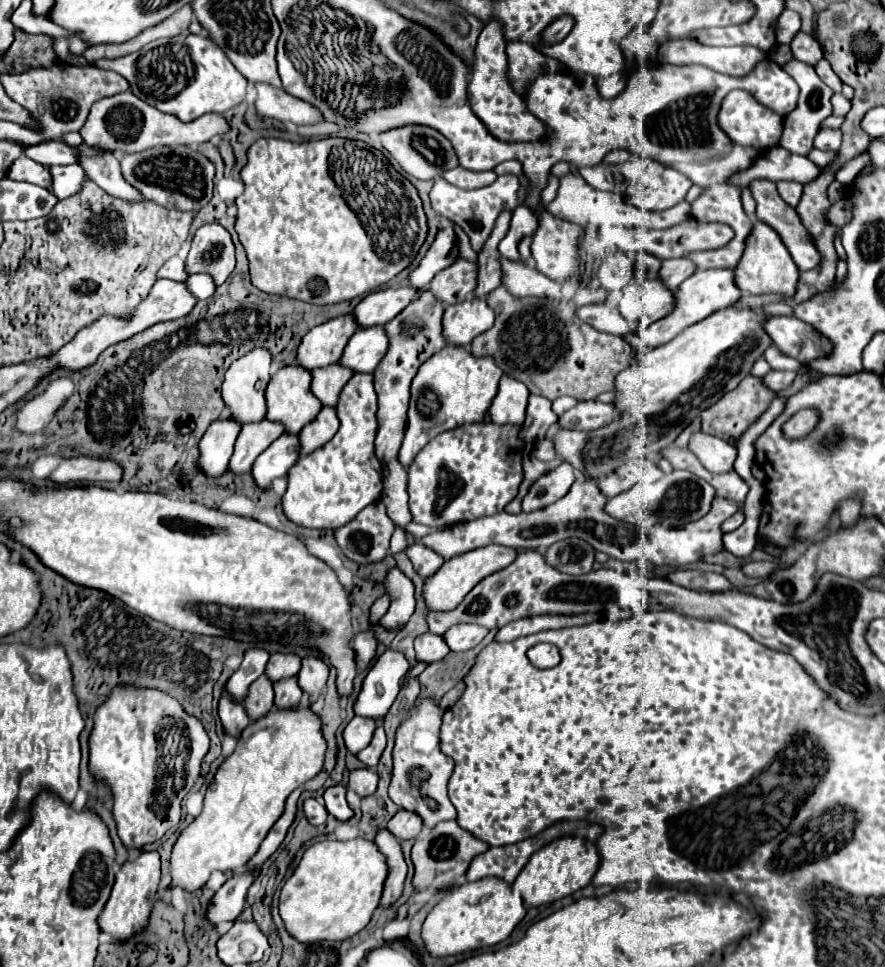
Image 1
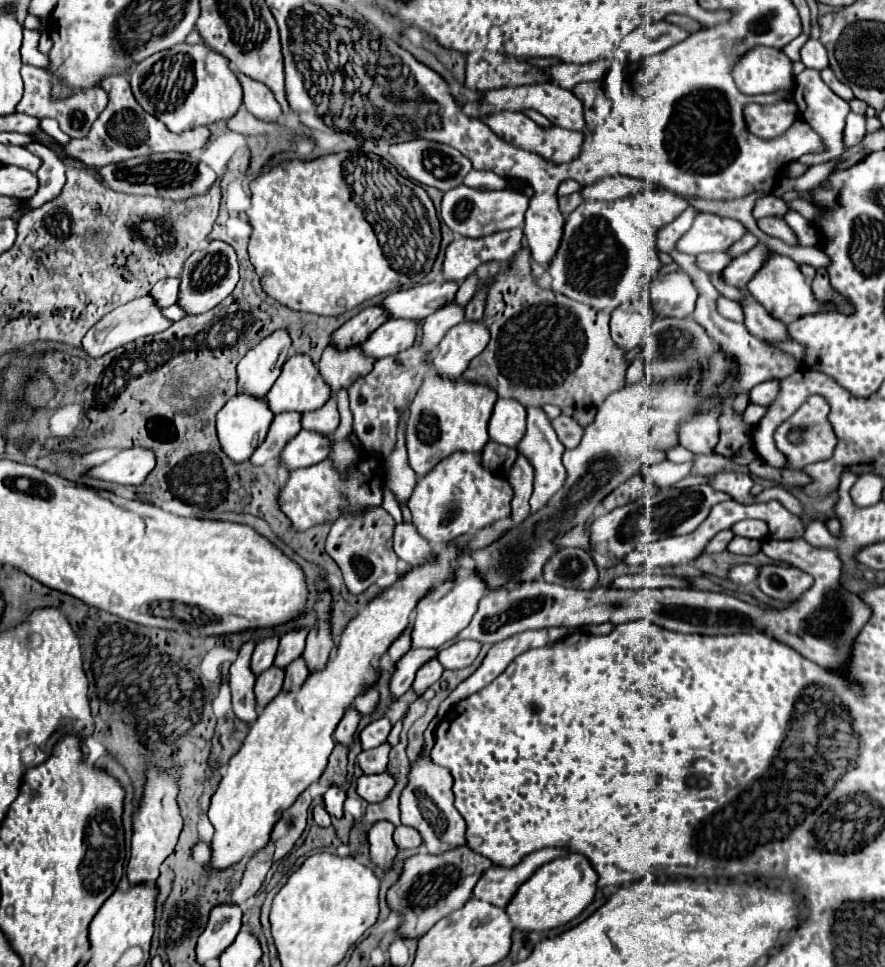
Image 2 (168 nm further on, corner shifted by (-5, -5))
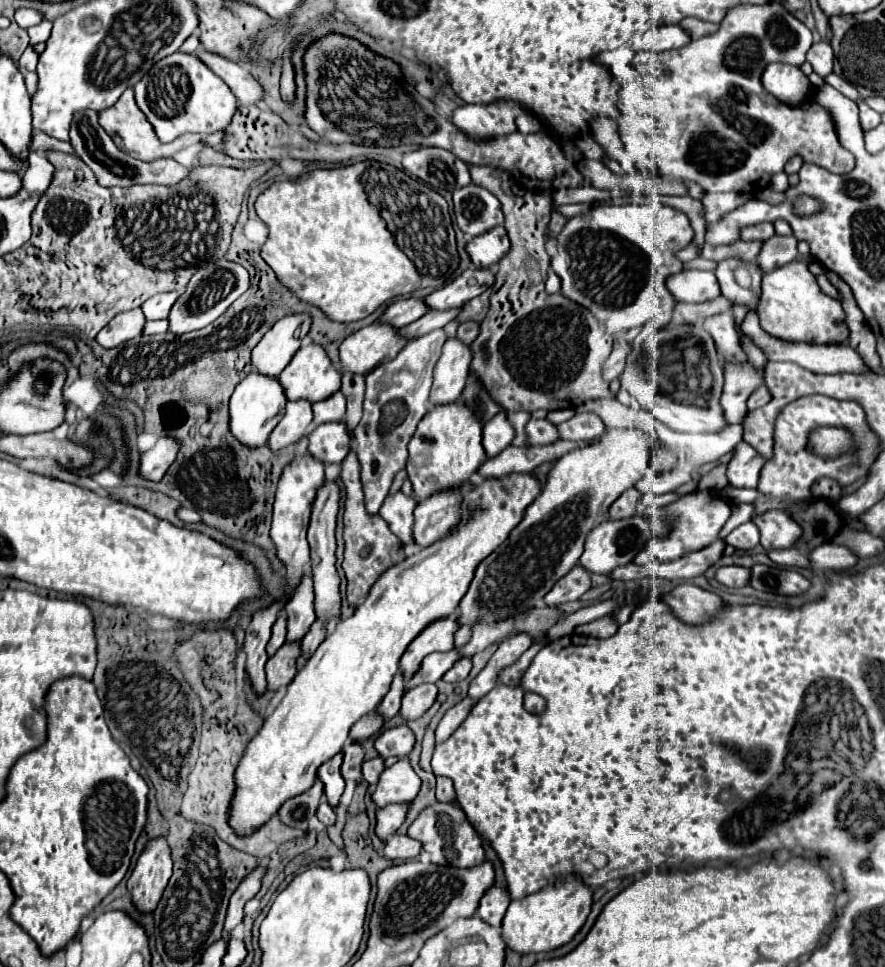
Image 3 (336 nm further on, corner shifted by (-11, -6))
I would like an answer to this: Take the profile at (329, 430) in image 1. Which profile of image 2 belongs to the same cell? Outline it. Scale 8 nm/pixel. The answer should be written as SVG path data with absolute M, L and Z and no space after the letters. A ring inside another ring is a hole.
M330 397L324 407L302 415L302 429L318 431L322 435L332 437L334 429L338 427L338 421L340 421L340 415L338 415L338 409L336 409L336 399Z

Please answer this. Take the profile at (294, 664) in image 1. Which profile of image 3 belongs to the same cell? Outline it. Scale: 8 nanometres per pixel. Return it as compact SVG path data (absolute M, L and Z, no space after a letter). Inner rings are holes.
M306 572L296 594L286 604L288 614L288 636L286 642L300 642L304 634L308 634L312 622L316 620L314 614L314 590L312 590L312 574Z

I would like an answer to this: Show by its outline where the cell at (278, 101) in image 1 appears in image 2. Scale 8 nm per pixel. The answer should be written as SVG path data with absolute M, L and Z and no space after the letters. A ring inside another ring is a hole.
M234 71L240 85L242 85L242 103L246 105L246 109L260 121L276 121L282 115L282 109L278 105L278 101L274 99L274 95L270 93L270 89L264 83L258 83L250 77L246 77L244 73Z

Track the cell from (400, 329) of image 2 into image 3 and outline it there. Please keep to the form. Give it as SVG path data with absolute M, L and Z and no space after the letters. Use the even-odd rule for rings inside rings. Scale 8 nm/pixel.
M444 310L444 312L430 312L430 314L424 314L422 318L418 318L416 322L404 326L398 330L398 336L404 338L404 340L416 340L436 328L444 328L452 318L456 318L460 314L460 310Z

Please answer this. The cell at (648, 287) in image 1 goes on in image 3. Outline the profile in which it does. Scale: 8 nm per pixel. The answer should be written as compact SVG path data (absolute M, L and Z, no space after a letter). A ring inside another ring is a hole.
M682 270L678 274L672 274L666 280L666 288L676 302L686 304L700 304L720 296L720 286L714 272L706 270Z

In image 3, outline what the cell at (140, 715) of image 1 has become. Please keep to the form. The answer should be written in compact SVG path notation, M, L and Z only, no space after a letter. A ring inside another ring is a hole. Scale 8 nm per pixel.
M166 836L148 840L142 850L132 876L128 878L128 892L140 912L156 908L168 880L172 876L172 856Z

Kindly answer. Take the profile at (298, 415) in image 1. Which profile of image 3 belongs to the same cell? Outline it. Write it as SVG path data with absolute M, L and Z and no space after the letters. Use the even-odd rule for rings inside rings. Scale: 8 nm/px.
M318 344L302 346L278 380L284 386L284 396L292 402L306 398L314 404L340 390L340 372Z

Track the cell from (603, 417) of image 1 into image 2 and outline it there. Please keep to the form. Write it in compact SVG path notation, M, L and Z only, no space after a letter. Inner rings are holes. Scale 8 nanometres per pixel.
M560 415L560 417L552 419L550 423L554 425L554 431L556 431L560 443L562 443L566 449L574 449L574 447L578 445L578 441L582 439L584 429L582 429L572 417L564 417L564 415Z

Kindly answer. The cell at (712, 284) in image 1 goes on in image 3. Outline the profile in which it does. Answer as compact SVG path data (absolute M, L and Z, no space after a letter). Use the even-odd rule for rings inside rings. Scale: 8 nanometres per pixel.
M772 236L762 244L760 254L756 256L756 266L760 266L762 274L768 274L792 260L796 260L798 240L794 236Z

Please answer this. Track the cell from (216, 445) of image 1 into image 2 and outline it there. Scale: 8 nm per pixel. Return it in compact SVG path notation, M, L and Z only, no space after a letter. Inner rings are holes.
M242 391L236 393L234 397L230 397L230 401L220 409L218 421L216 421L218 439L220 439L220 445L222 445L224 453L232 461L238 461L238 463L248 461L250 455L254 453L254 449L262 445L272 419L274 419L274 413L270 411L266 399L260 399L260 397L242 393Z

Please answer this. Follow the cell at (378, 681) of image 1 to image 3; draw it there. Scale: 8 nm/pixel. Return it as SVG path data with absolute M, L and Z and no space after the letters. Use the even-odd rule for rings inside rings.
M456 650L450 652L436 652L436 654L428 654L428 658L424 658L424 662L420 664L420 670L406 682L408 688L414 688L422 682L438 682L446 670L452 668L452 664L462 658Z

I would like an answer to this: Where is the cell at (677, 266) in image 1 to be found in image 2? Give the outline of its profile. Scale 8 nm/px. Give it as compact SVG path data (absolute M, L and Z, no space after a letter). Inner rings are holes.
M728 251L698 255L698 267L706 273L722 273L728 267L730 261L732 261L732 257L730 257Z

